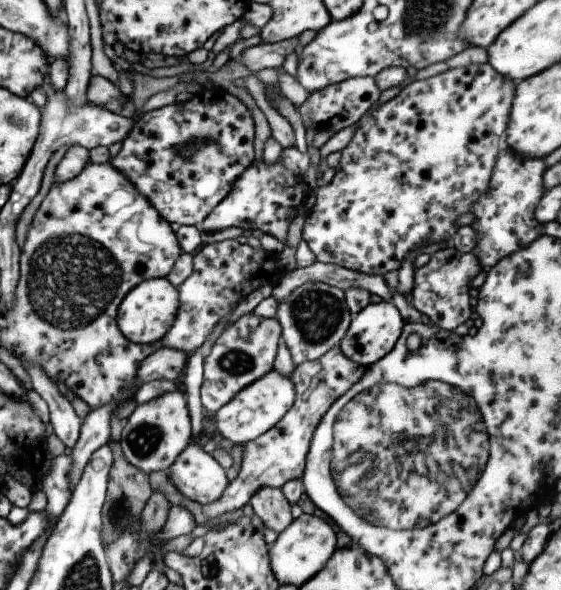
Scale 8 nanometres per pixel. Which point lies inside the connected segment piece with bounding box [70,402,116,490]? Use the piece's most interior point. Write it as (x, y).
(95, 429)

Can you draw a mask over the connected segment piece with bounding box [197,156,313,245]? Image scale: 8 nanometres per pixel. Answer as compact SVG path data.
M262 156L259 160L252 160L228 196L197 225L201 232L218 232L224 228L242 228L254 233L268 234L286 245L288 228L295 219L299 209L307 204L312 188L304 182L302 173L296 174L286 170L280 164L280 158L272 165L267 165Z

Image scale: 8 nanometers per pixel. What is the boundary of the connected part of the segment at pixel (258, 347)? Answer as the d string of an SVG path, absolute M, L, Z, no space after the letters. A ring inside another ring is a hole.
M248 313L230 324L214 342L210 354L204 359L201 402L206 413L211 415L218 412L238 392L274 369L281 340L281 326L276 318L265 319Z

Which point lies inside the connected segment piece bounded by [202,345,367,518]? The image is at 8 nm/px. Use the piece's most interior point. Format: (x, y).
(277, 456)

